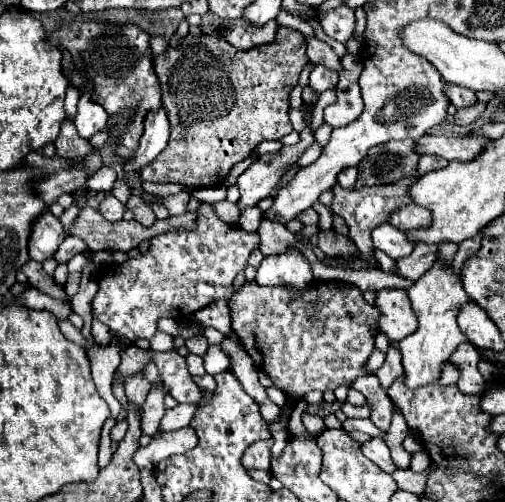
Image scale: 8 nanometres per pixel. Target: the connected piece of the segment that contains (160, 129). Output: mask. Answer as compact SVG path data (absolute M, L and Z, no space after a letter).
M165 106L155 108L153 112L149 112L149 116L145 116L145 132L139 140L139 150L125 164L127 172L141 170L149 162L153 162L157 158L157 154L167 146L167 140L169 140L169 134L171 134L167 116L169 114L165 112Z

